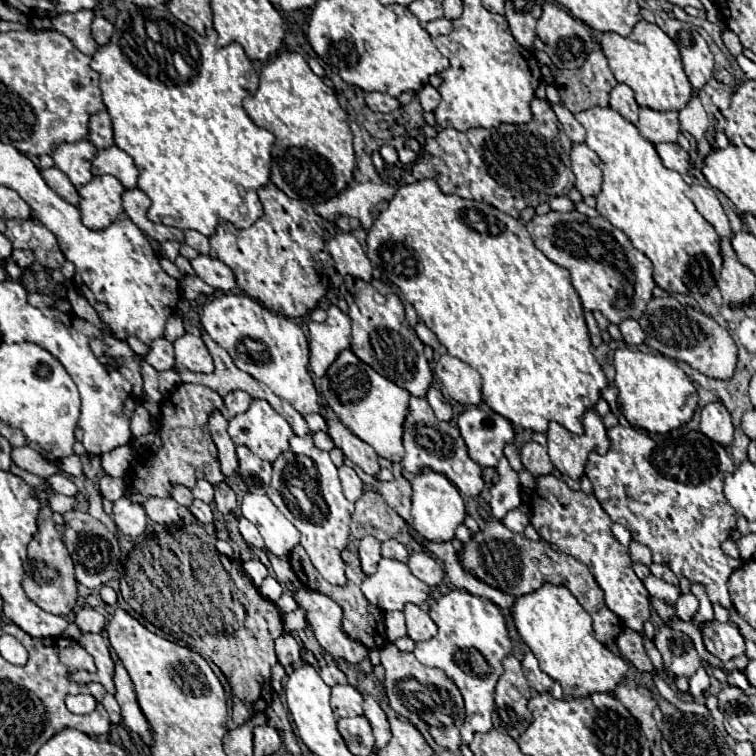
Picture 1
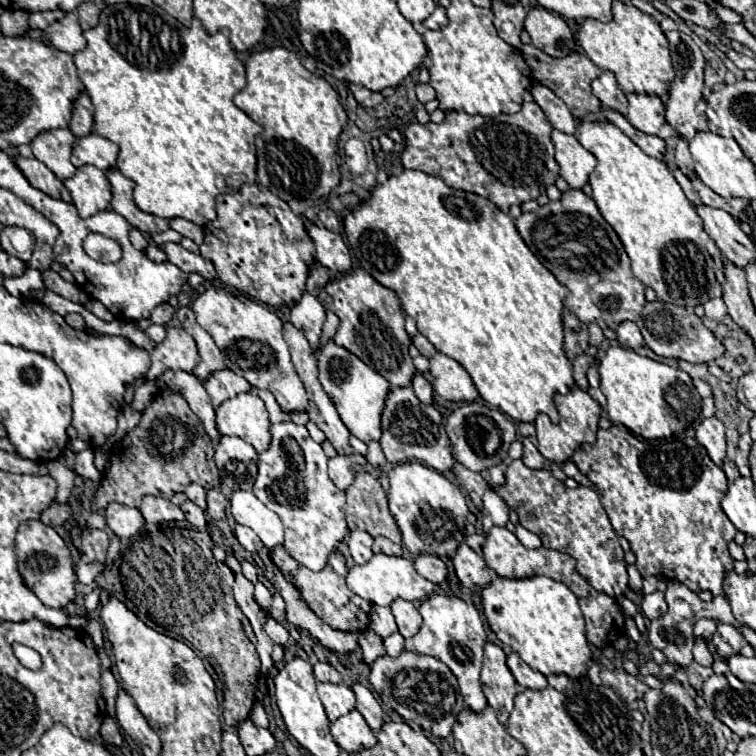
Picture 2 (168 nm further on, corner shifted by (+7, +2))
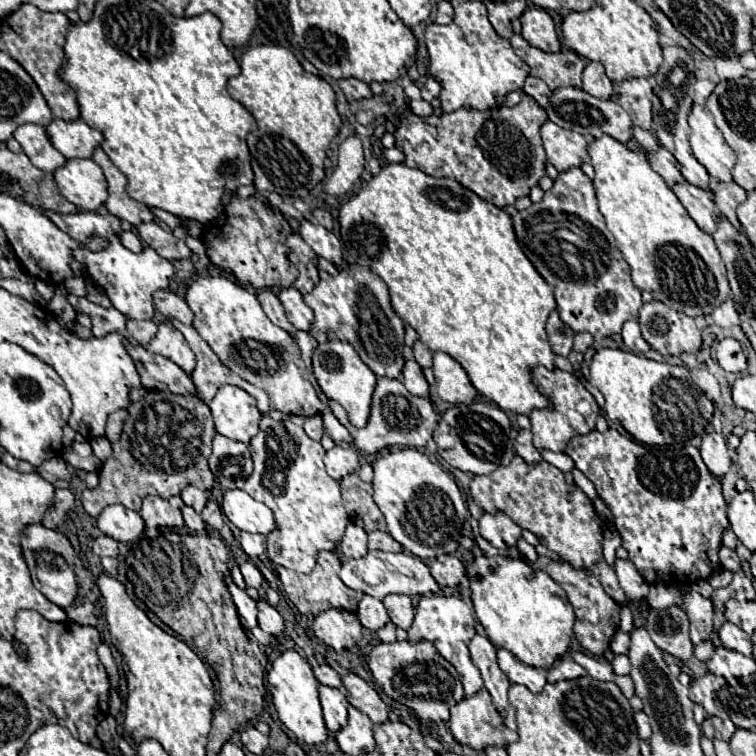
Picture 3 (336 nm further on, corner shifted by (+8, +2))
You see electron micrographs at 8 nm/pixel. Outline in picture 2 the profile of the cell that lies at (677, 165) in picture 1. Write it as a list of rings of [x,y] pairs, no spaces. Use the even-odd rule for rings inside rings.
[[[600,110],[596,114],[598,120],[608,120],[612,124],[616,124],[632,142],[636,142],[644,154],[652,156],[652,158],[658,158],[658,160],[664,160],[664,152],[666,152],[666,142],[658,136],[650,136],[650,134],[644,134],[640,130],[636,130],[622,114],[614,112],[614,110]]]

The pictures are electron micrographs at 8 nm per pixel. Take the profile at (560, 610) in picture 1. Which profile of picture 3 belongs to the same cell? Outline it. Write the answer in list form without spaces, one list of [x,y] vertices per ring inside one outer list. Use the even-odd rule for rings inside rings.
[[[475,556],[467,566],[471,582],[473,606],[489,640],[497,648],[505,648],[521,662],[535,668],[551,668],[555,656],[569,650],[573,638],[573,608],[559,584],[541,570],[531,568],[521,558],[507,556]]]

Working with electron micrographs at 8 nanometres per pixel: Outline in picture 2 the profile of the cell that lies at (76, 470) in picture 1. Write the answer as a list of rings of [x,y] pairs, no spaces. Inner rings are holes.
[[[90,448],[82,450],[76,454],[76,464],[74,464],[74,472],[80,474],[82,478],[90,478],[94,482],[98,482],[102,478],[102,474],[96,470],[94,466],[94,454]]]

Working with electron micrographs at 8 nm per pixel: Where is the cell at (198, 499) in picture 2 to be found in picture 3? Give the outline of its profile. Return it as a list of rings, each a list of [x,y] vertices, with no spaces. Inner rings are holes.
[[[187,486],[187,488],[181,492],[181,498],[183,498],[183,502],[185,502],[187,506],[191,506],[195,512],[201,512],[203,506],[205,506],[205,502],[207,502],[207,498],[209,498],[209,494],[203,492],[203,490],[199,490],[199,488],[195,488],[195,486]]]

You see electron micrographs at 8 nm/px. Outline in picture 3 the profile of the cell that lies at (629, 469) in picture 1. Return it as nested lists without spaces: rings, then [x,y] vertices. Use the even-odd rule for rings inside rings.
[[[609,428],[605,432],[591,430],[585,436],[571,438],[565,452],[573,458],[575,468],[579,468],[595,484],[599,498],[613,514],[615,530],[621,534],[623,548],[629,552],[629,560],[635,564],[637,572],[647,584],[695,584],[699,580],[707,580],[721,568],[717,552],[721,546],[721,534],[729,526],[727,504],[721,494],[719,478],[707,472],[707,466],[703,464],[695,446],[689,442],[647,446]]]

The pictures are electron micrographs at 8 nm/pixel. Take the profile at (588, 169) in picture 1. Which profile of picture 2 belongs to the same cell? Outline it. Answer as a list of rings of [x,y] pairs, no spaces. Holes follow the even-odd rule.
[[[552,132],[556,146],[556,162],[560,166],[560,176],[570,184],[570,188],[580,190],[588,184],[588,176],[596,168],[596,158],[576,140],[562,132]]]

